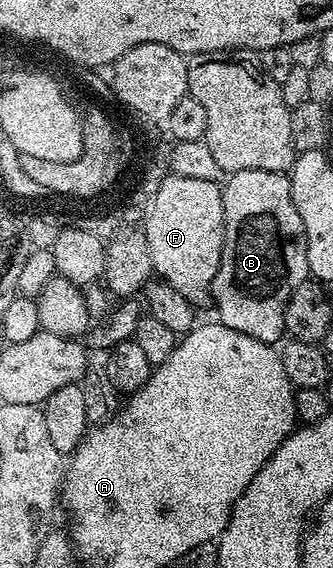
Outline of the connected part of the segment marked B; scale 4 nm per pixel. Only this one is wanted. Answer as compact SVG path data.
M237 171L230 174L226 178L227 185L222 186L223 191L223 246L221 247L221 263L217 267L217 275L211 284L211 301L215 305L215 313L218 324L229 327L233 331L241 331L241 335L249 335L258 341L264 341L266 345L274 346L276 343L282 342L285 337L285 307L289 303L289 299L293 295L293 291L297 291L297 287L301 287L303 281L308 280L309 274L307 272L307 244L305 243L305 223L301 223L301 215L297 215L297 207L293 207L293 195L291 194L291 178L287 173L274 173L273 171Z

